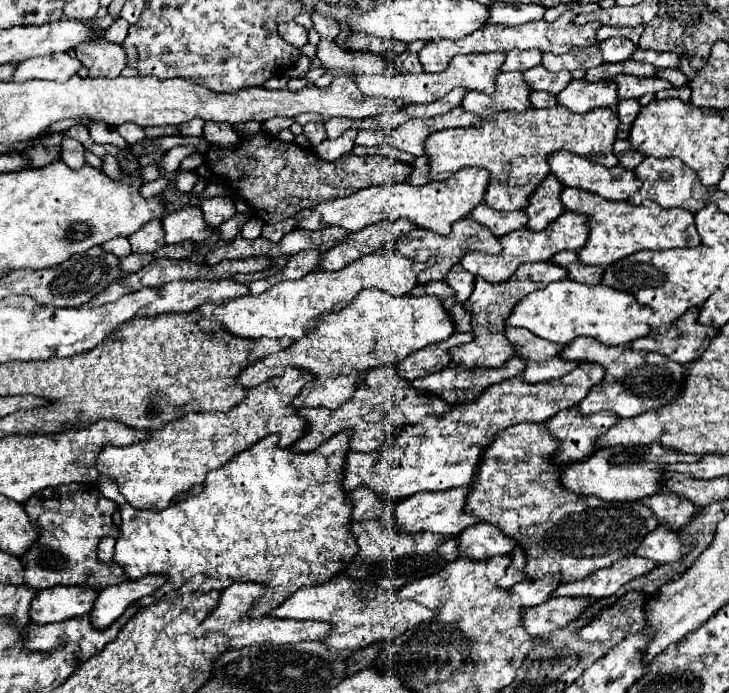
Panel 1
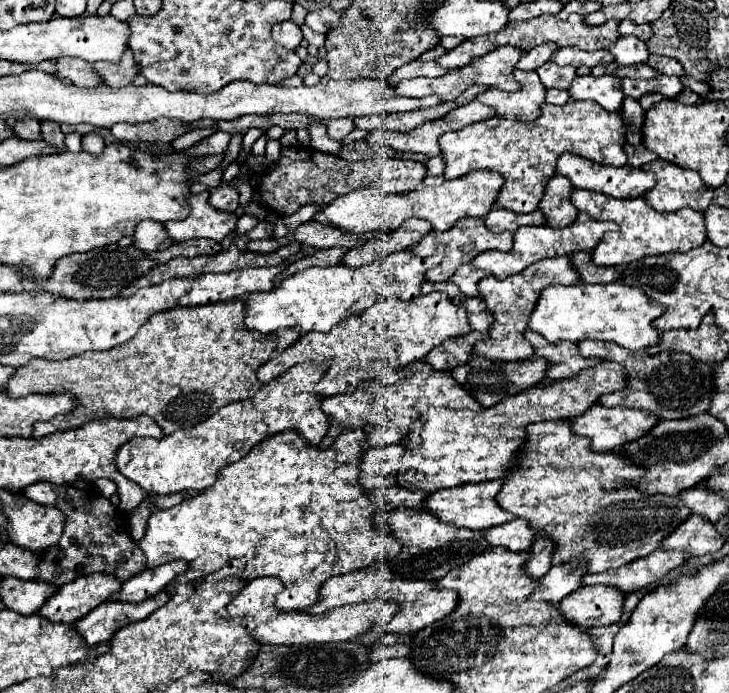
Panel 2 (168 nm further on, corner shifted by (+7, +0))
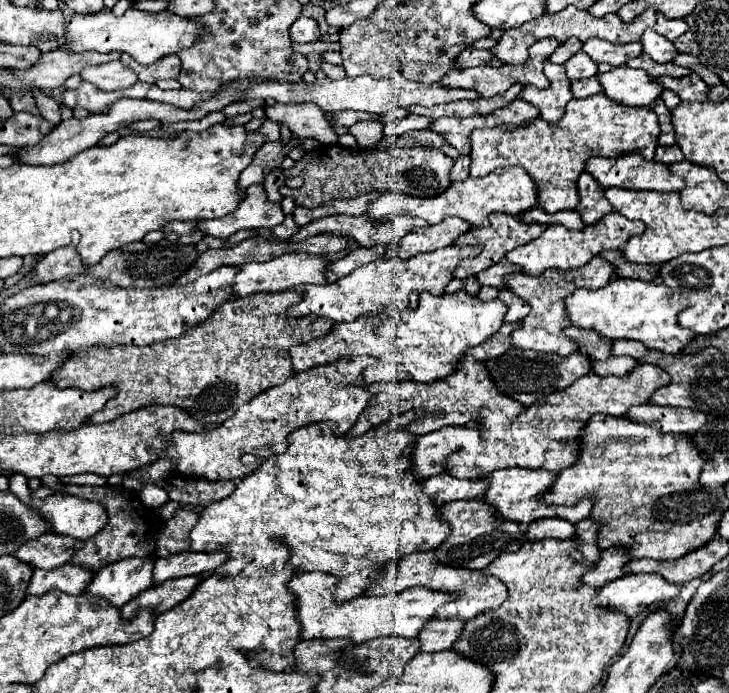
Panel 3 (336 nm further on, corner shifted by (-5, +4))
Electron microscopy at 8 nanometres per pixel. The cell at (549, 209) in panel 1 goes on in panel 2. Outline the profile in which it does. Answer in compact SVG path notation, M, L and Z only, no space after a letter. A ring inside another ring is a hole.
M554 175L548 181L544 189L544 197L538 207L544 213L548 227L562 229L570 225L572 219L576 219L578 209L570 203L570 193L572 193L572 185L566 181L566 177Z

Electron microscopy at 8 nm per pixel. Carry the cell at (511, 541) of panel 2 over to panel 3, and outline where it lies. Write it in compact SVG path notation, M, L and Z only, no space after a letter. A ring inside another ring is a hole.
M552 517L552 519L538 519L528 525L528 539L540 541L540 539L574 539L576 537L576 525L570 521Z

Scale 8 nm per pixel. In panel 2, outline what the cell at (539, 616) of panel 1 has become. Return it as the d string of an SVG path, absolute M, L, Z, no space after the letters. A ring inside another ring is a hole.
M610 585L580 587L564 601L556 605L560 615L566 617L576 629L586 631L588 627L618 623L622 615L624 593Z

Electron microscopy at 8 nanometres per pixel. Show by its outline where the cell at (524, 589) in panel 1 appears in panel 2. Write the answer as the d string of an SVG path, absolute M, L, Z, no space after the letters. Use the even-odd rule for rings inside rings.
M578 561L578 567L570 565L570 563L554 565L544 577L538 579L542 589L532 593L532 601L536 601L536 599L548 601L548 603L562 601L568 593L582 587L582 583L580 583L582 575L584 575L584 563L582 561Z

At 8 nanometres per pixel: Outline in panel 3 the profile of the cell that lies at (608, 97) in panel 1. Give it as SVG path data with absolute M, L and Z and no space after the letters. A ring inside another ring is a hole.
M626 65L614 67L602 75L598 73L596 77L610 99L630 107L648 107L664 91L664 87L654 77L642 69L632 69Z

